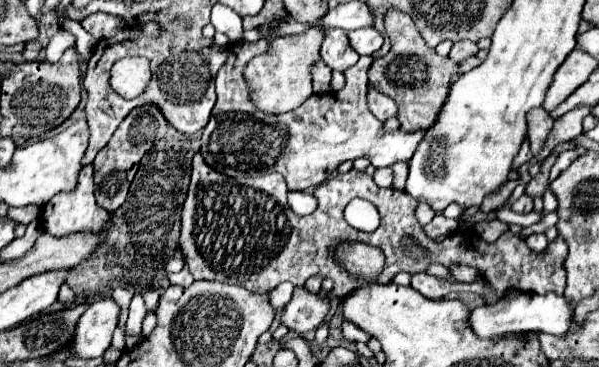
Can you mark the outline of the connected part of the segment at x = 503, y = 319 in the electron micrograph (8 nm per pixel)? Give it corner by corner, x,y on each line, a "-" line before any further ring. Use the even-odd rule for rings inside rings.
521,293
519,297
501,299
497,305
475,307
469,313
469,325
479,339
491,339
491,337
505,335
505,333
525,333
525,331
539,331
539,333
565,337
571,325
571,319
573,319
573,311
569,303
565,303
565,299
555,293
547,293
547,295

